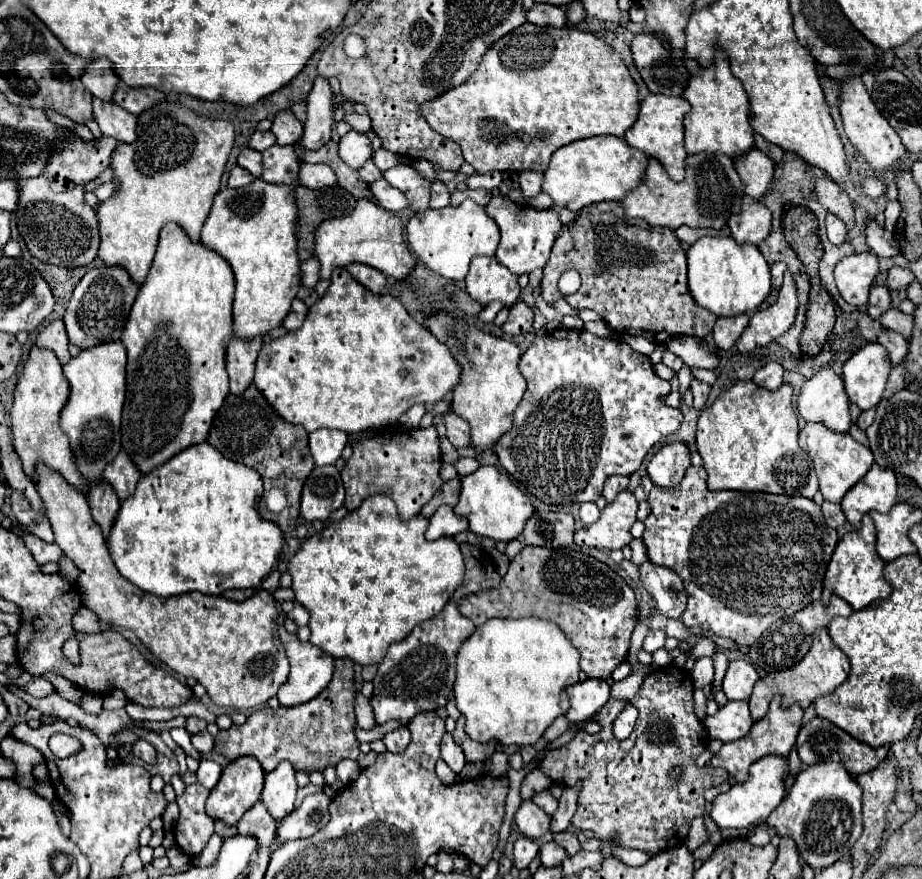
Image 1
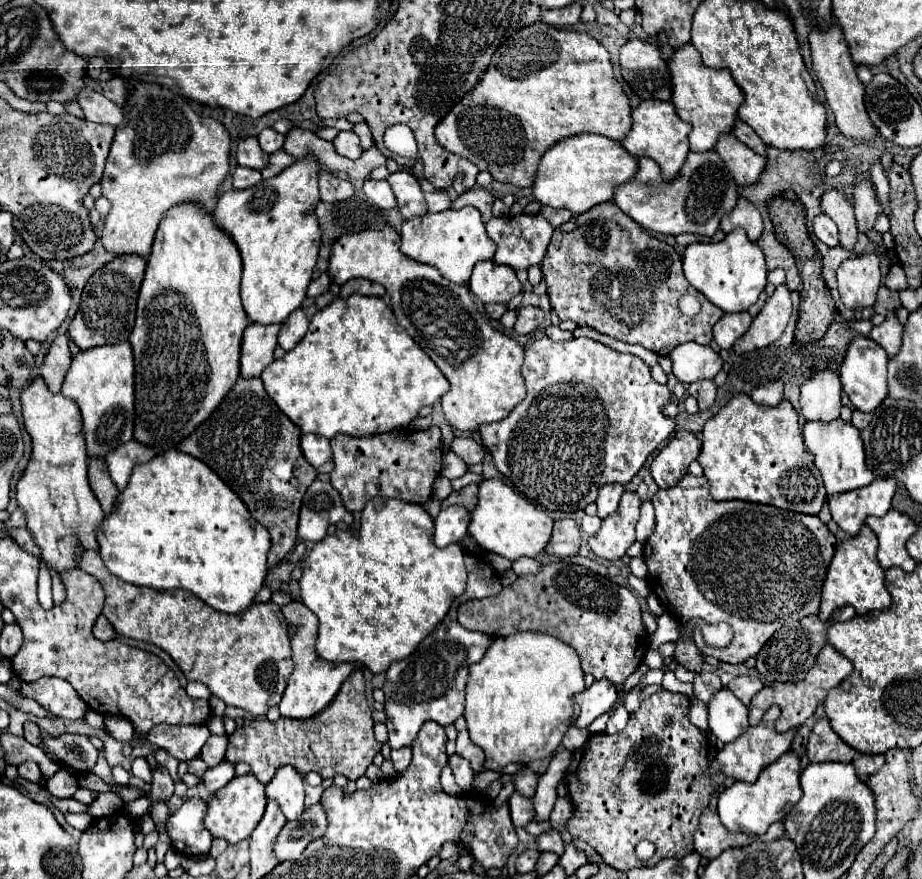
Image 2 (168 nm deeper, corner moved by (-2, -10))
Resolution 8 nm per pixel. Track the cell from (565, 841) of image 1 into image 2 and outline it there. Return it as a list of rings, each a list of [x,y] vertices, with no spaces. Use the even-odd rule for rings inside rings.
[[[555,829],[539,835],[537,845],[539,845],[539,851],[553,851],[557,855],[563,855],[563,851],[565,851],[565,843],[561,839],[561,833]]]

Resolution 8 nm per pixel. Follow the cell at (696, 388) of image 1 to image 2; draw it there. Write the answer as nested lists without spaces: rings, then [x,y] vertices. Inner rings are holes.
[[[697,381],[697,383],[691,383],[689,385],[689,395],[693,395],[699,403],[699,411],[705,411],[713,405],[715,401],[715,395],[717,395],[717,389],[713,385],[713,381]]]

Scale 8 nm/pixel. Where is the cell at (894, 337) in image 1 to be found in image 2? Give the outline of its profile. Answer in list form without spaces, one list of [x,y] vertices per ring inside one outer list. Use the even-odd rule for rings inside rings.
[[[889,313],[887,319],[869,333],[869,337],[873,341],[877,341],[889,353],[889,357],[895,357],[895,353],[899,353],[899,349],[901,349],[903,325],[895,319],[893,313]]]

